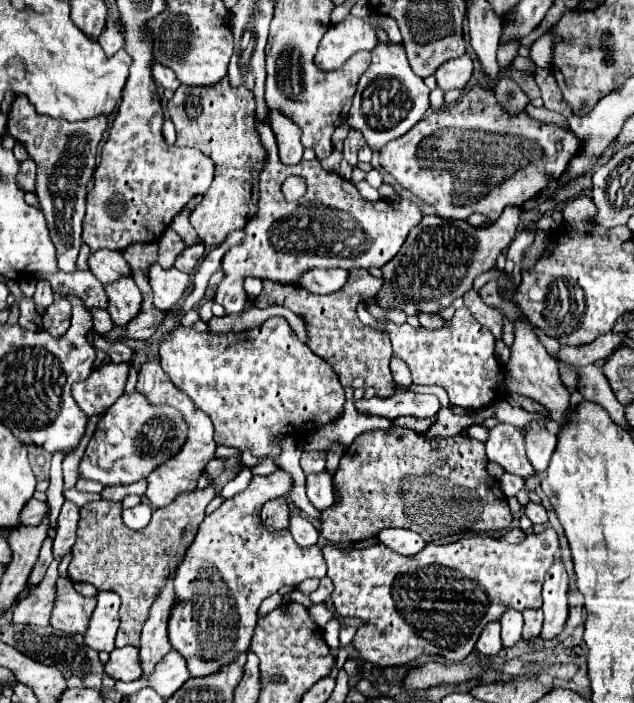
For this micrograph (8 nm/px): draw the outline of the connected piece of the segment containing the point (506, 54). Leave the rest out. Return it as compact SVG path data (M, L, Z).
M511 40L507 44L501 44L499 46L499 52L497 52L497 60L499 60L499 66L505 70L511 66L513 58L517 56L517 48L519 48L519 42L517 40Z

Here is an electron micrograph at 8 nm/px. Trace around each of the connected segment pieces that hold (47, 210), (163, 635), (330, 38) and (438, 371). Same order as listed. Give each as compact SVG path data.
M23 94L15 98L9 112L5 134L13 136L19 144L23 144L29 158L33 158L37 164L39 208L47 220L49 236L57 250L57 266L61 272L75 272L75 260L81 248L81 224L85 216L87 182L95 172L95 166L87 164L95 164L95 160L89 158L97 154L97 144L105 128L105 116L95 116L85 122L67 122L61 118L39 116Z
M175 572L169 574L167 584L161 590L161 594L157 596L157 600L153 602L153 606L149 610L149 618L147 618L145 626L143 626L143 634L141 634L141 666L143 666L145 674L153 672L155 664L169 650L173 650L173 646L169 644L169 638L167 638L169 612L173 610L173 600L177 600L175 592L173 592L173 576L175 576Z
M347 16L345 20L333 24L319 44L315 62L321 70L341 68L355 52L373 50L379 38L367 20Z
M366 301L359 302L357 314L363 324L377 326L389 334L393 344L393 354L405 360L407 366L411 368L413 384L441 386L449 394L451 404L457 404L461 408L473 408L473 410L479 410L481 406L489 406L503 398L505 394L503 368L495 358L493 334L485 326L481 326L467 308L459 308L453 320L449 320L441 330L427 330L427 328L415 330L407 322L403 326L397 326L393 322L381 326L369 314Z

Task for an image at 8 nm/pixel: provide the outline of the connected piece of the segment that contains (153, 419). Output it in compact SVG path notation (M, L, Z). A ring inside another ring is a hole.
M133 390L123 394L99 420L81 460L79 474L105 486L133 484L147 478L149 472L169 460L169 456L175 456L181 450L181 444L185 444L185 420L181 420L181 412L169 408L169 404L149 404L141 392ZM113 430L119 432L117 438L111 436Z

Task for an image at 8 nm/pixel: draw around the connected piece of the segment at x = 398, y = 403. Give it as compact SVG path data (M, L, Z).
M405 392L405 394L395 394L389 398L361 398L355 400L355 408L359 414L367 416L381 416L395 420L399 416L435 416L441 410L439 398L437 396L427 396L427 394L415 394L415 392Z

